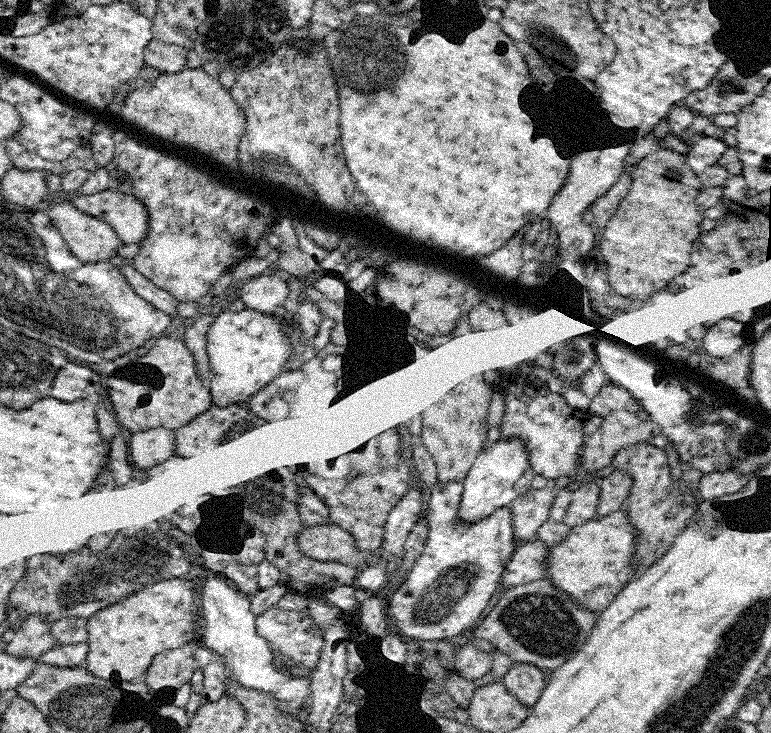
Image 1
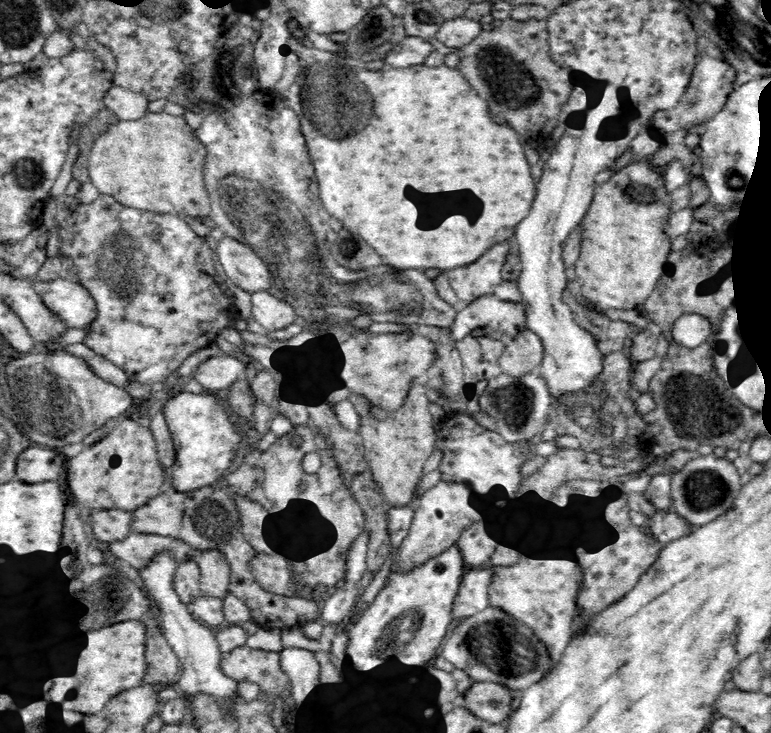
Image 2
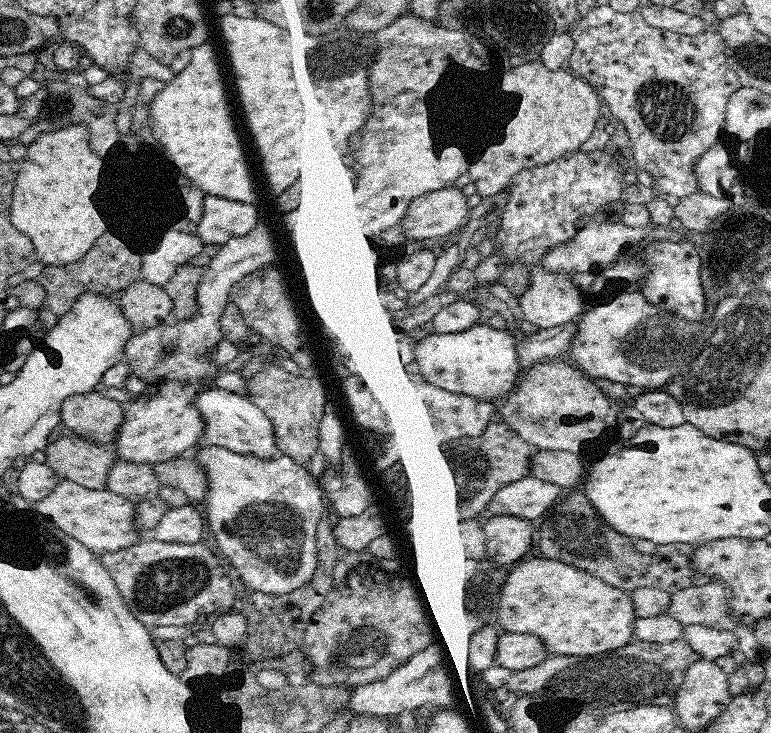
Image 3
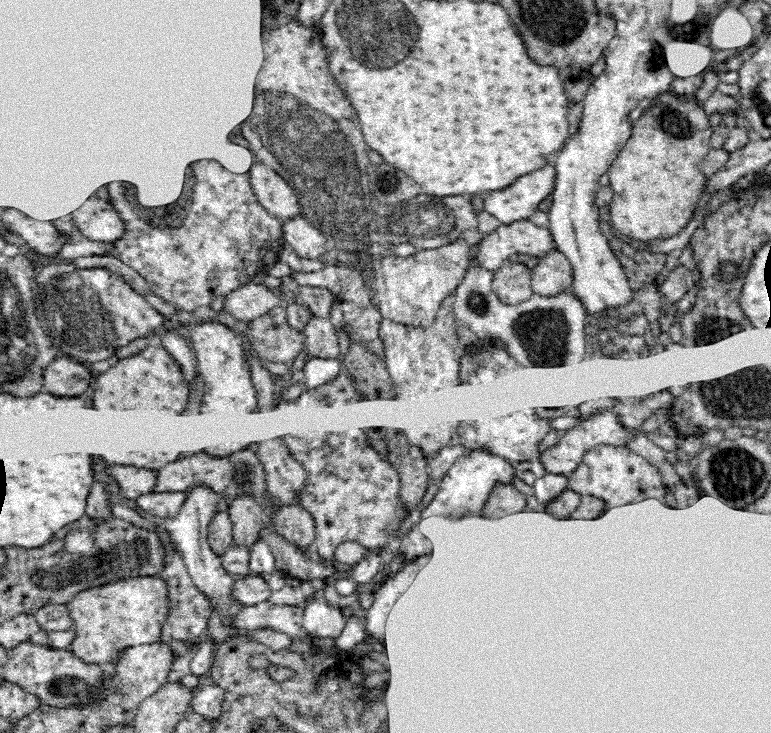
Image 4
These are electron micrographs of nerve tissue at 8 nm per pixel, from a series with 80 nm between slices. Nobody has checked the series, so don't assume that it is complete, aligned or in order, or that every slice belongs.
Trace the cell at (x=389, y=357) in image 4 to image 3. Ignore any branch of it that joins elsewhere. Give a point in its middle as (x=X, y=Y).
(x=296, y=404)

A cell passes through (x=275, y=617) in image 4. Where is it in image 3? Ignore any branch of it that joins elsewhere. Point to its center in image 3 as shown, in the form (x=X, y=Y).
(x=370, y=625)

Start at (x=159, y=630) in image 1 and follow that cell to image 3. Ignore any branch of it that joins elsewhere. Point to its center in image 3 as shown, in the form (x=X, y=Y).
(x=584, y=618)

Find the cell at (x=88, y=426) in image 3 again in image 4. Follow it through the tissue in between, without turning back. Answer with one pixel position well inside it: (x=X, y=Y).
(x=601, y=428)

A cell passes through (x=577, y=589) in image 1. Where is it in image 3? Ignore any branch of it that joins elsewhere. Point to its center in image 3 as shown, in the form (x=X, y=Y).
(x=99, y=519)

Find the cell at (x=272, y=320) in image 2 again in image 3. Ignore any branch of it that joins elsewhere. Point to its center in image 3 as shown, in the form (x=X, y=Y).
(x=414, y=272)

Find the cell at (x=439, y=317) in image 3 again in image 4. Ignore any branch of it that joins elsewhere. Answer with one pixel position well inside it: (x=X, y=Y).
(x=251, y=300)

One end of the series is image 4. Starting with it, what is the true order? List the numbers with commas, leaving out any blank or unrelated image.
4, 2, 1, 3

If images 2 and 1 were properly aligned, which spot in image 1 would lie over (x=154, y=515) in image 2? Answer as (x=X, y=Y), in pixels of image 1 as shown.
(x=187, y=436)

